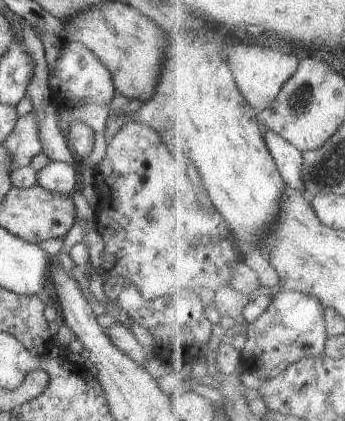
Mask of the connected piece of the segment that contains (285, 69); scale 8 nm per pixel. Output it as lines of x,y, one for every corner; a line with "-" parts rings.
247,44
231,46
229,54
231,54
233,72
237,72
237,82
241,84
241,90
245,93
245,98
259,113
267,110
278,100
280,92
297,74
302,62
301,58
293,53
287,54
287,52
279,52
276,49

